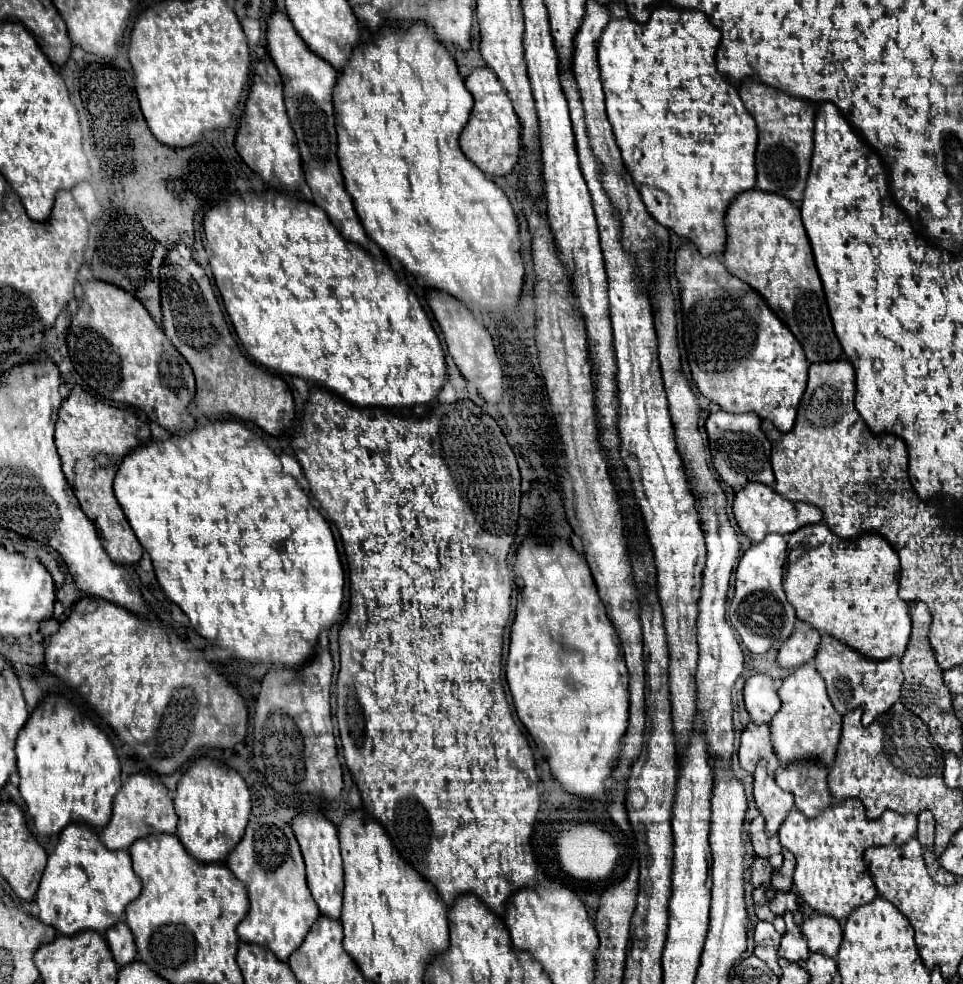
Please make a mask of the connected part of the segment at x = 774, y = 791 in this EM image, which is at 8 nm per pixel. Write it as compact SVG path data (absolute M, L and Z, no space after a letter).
M758 762L754 770L754 790L752 790L756 808L766 820L766 834L774 836L788 812L794 806L794 798L790 792L784 792L776 780L766 772L766 762Z

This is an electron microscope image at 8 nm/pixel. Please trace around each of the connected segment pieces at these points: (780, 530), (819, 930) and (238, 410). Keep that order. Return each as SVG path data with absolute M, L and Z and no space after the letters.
M760 482L746 484L736 494L734 504L732 504L732 510L734 510L734 518L736 518L738 526L740 526L740 530L750 540L754 540L754 542L762 542L770 532L776 532L776 534L792 534L794 530L798 530L802 526L822 522L822 512L816 506L810 506L810 504L800 502L798 504L798 510L796 510L796 504L794 502L784 500L774 488L764 486Z
M812 914L804 924L800 926L802 934L808 940L810 952L818 952L830 958L836 958L840 944L842 944L842 926L836 918Z
M174 246L160 266L162 328L176 350L188 360L196 376L196 396L190 412L206 418L240 418L264 428L268 434L280 434L294 418L294 402L288 384L274 372L250 362L232 338L220 304L214 296L202 266L190 256L182 256Z

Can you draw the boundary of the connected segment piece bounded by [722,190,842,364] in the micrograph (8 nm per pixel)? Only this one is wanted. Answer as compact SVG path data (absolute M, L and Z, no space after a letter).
M760 190L742 192L728 208L726 232L728 246L722 256L724 266L730 274L758 290L768 308L798 338L806 360L810 364L840 360L842 346L832 328L822 282L798 206L776 194L762 194Z

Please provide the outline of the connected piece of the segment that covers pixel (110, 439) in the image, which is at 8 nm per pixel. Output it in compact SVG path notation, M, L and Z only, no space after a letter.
M74 386L70 396L60 404L56 420L56 448L62 458L62 470L68 482L74 484L74 494L80 500L84 514L94 522L102 546L118 564L136 564L144 552L112 492L112 480L118 464L140 444L140 440L150 440L150 426L146 420L130 408L116 408L92 400L82 386Z

